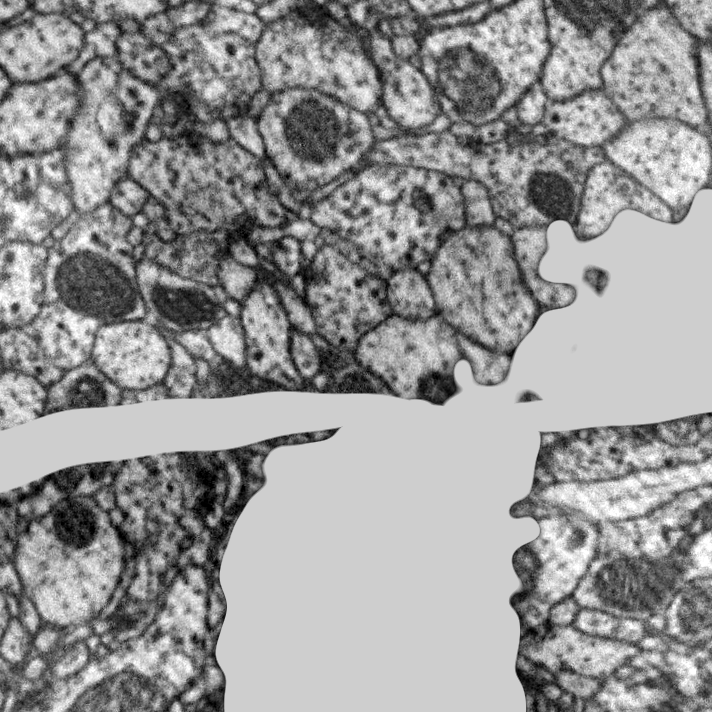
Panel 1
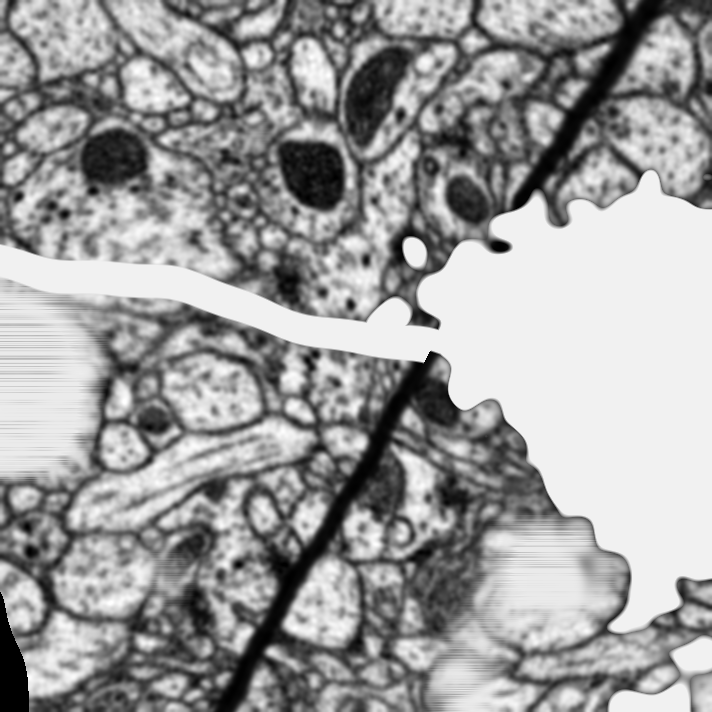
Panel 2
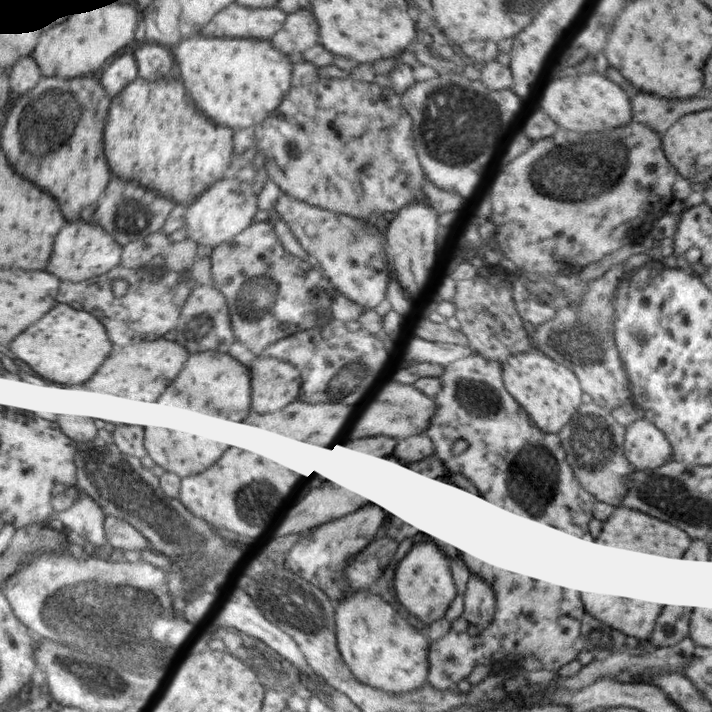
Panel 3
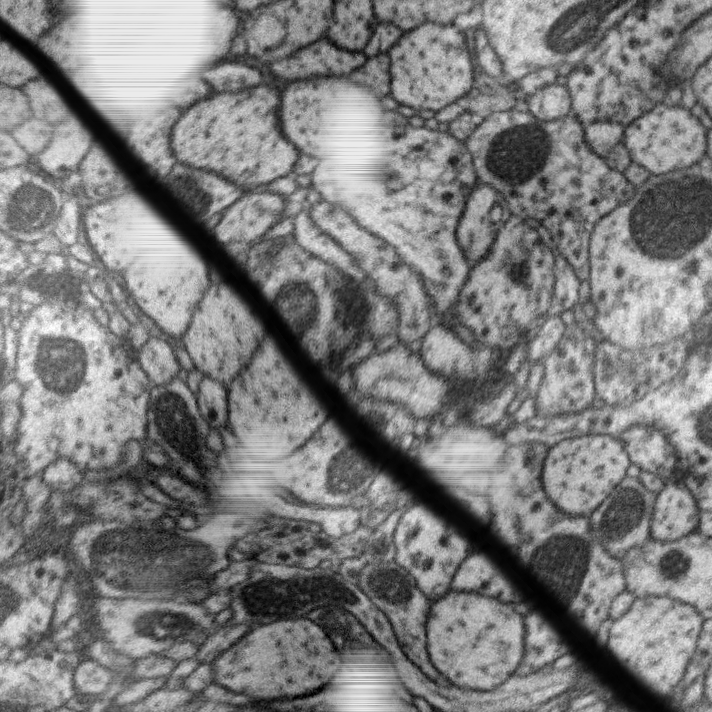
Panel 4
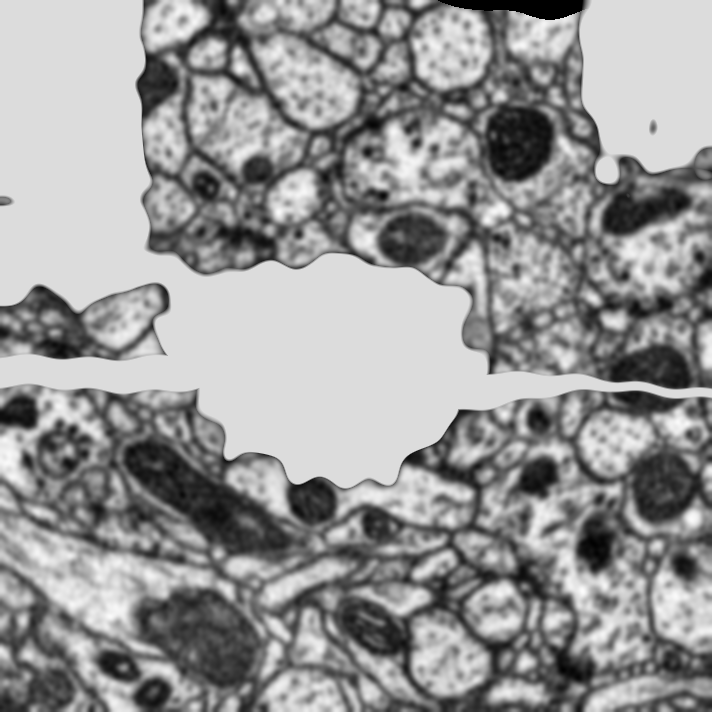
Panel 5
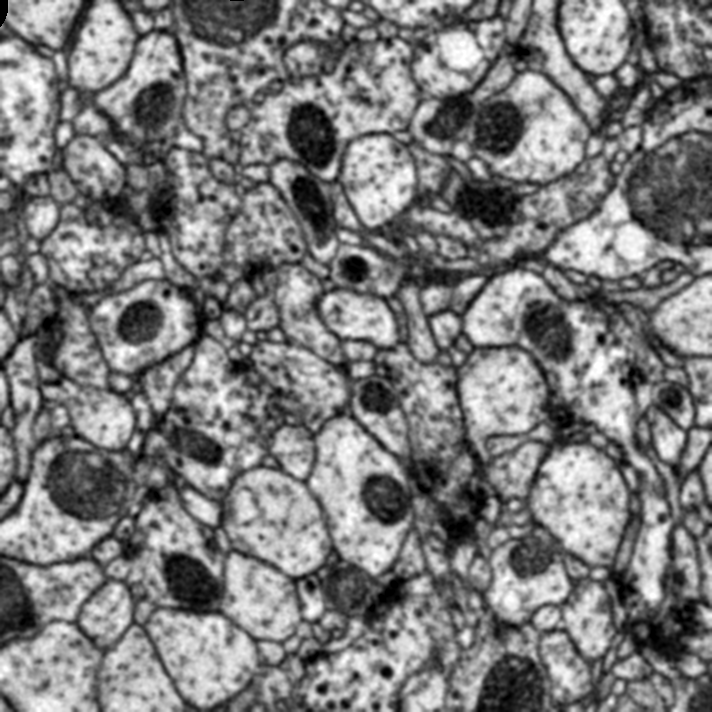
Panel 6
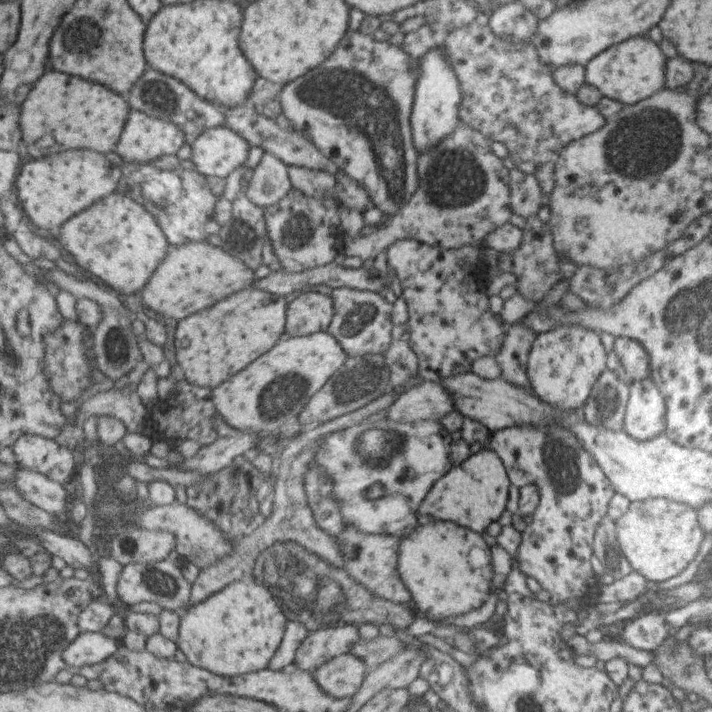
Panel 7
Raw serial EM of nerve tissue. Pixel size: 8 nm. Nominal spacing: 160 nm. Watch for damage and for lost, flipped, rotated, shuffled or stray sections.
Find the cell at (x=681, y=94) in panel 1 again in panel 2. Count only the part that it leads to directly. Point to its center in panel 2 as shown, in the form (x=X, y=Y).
(x=655, y=53)

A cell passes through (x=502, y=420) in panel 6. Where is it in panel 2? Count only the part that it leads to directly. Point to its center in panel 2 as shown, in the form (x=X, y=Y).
(x=312, y=595)

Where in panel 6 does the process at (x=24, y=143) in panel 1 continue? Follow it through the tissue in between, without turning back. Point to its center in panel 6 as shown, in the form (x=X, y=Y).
(x=147, y=104)

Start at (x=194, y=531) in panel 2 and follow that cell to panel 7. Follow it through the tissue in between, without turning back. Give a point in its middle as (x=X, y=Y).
(x=606, y=550)

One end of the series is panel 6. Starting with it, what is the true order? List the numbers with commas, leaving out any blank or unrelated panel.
6, 1, 5, 3, 4, 7, 2

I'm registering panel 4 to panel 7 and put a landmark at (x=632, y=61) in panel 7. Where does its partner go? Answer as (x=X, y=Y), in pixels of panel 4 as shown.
(x=663, y=127)

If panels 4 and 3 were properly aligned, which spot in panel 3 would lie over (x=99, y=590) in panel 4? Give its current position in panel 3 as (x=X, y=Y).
(x=63, y=647)

